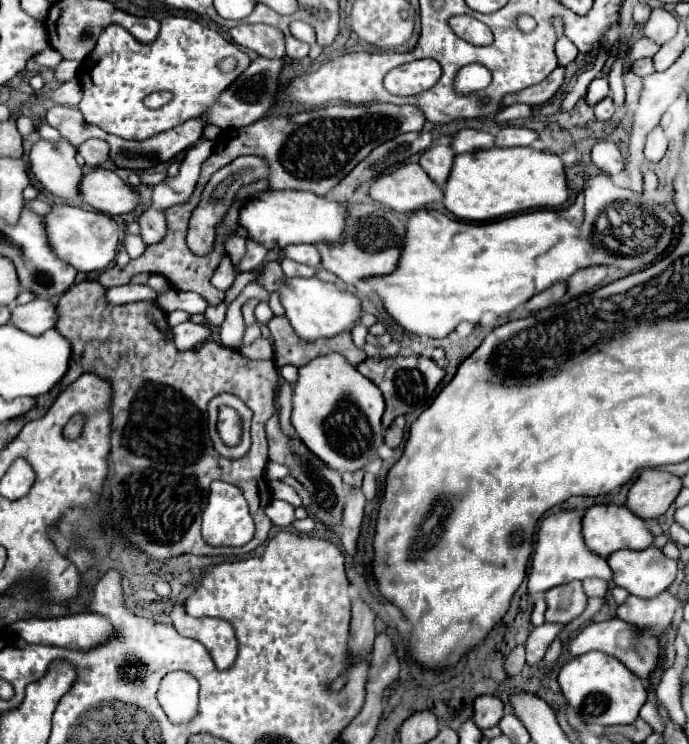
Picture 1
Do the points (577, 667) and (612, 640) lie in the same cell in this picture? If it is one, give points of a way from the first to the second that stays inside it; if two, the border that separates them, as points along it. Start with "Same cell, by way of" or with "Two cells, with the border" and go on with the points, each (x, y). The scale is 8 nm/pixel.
Two cells, with the border (573, 657), (584, 655), (589, 651), (602, 651), (619, 659), (625, 667), (628, 667), (637, 677), (640, 677), (647, 683)

